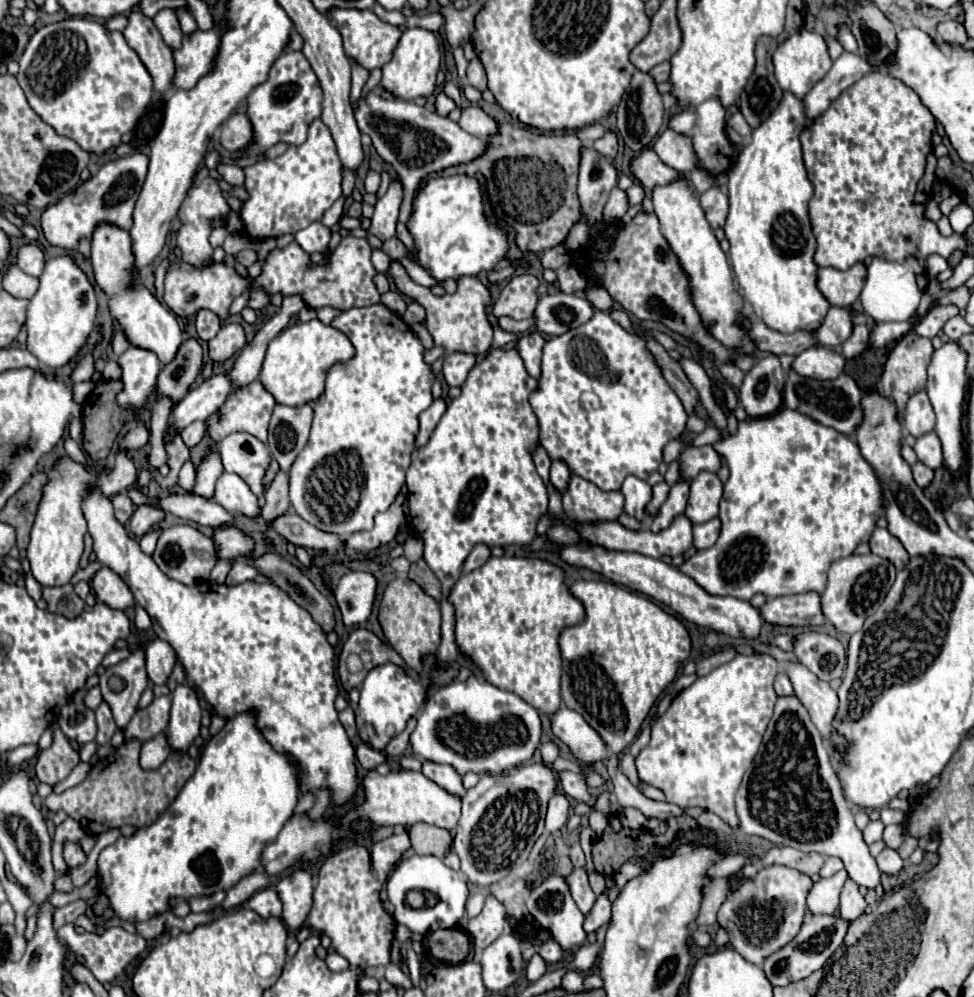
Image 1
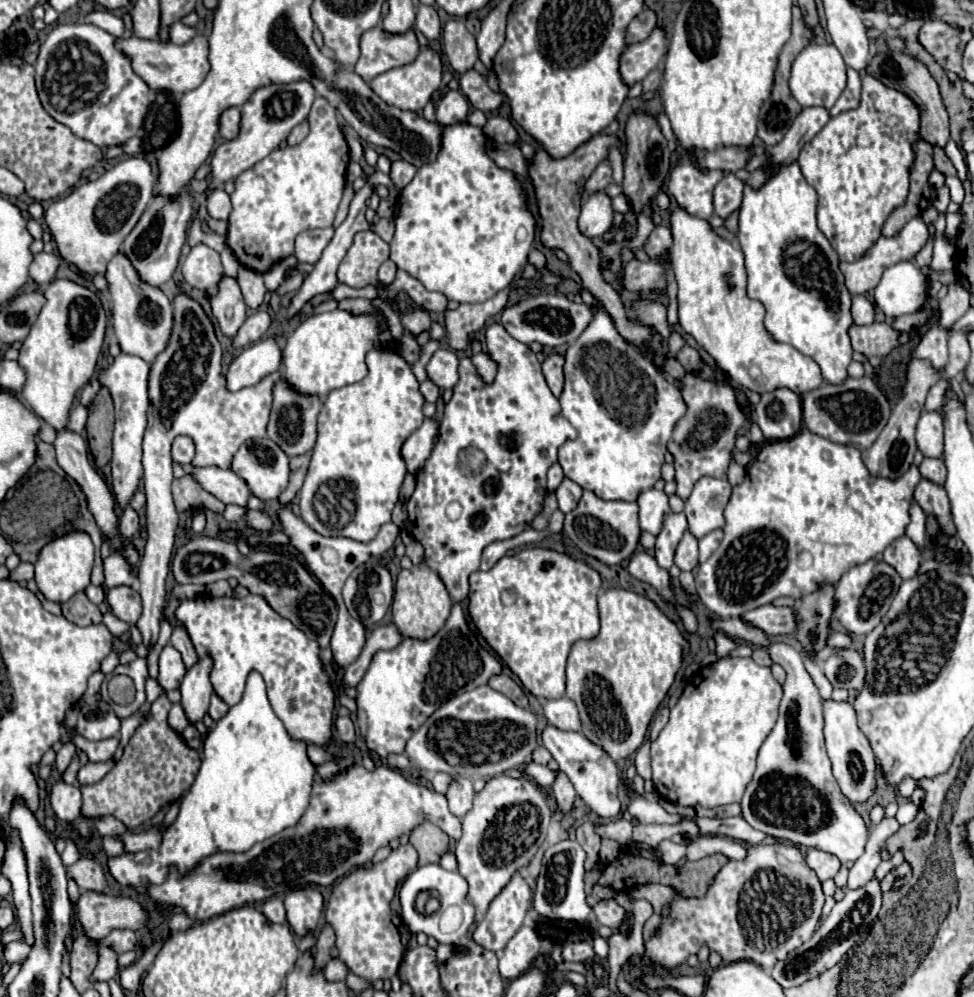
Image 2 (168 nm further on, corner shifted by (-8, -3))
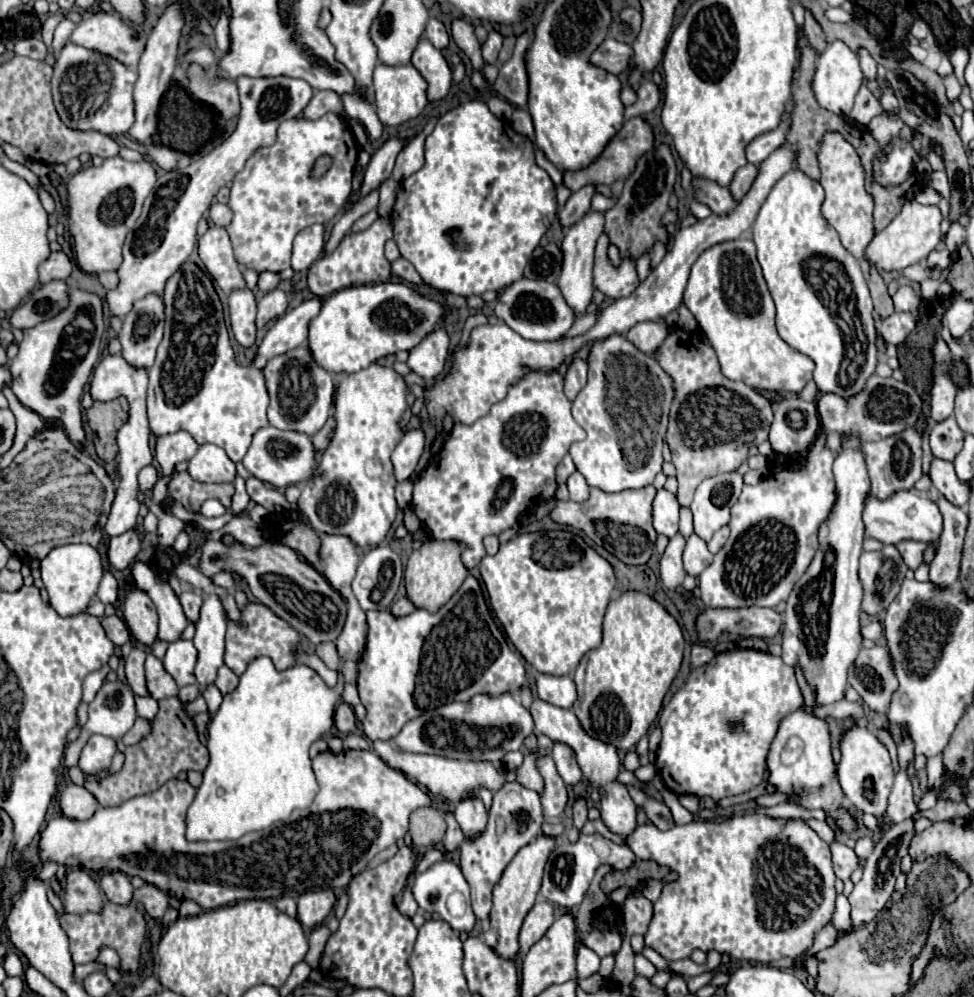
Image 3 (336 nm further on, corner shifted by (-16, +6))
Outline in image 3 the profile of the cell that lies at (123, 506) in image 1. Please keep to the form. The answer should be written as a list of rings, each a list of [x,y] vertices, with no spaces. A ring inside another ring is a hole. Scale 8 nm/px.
[[[128,531],[124,535],[118,535],[118,537],[110,539],[108,551],[106,551],[106,559],[108,559],[112,569],[124,571],[124,569],[128,569],[134,563],[138,551],[140,551],[138,533],[136,531]]]

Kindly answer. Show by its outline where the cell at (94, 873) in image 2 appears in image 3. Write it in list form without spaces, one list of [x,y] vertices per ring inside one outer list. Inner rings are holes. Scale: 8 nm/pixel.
[[[106,873],[102,879],[100,879],[100,889],[104,891],[106,899],[116,903],[116,905],[130,905],[132,903],[132,893],[134,893],[134,887],[130,885],[128,877],[124,873]]]

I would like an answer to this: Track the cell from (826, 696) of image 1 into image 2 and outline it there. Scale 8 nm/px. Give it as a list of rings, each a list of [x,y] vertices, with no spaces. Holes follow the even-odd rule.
[[[832,698],[822,702],[824,708],[824,736],[826,736],[826,750],[832,760],[834,776],[842,788],[842,792],[850,798],[850,802],[864,802],[876,788],[876,762],[872,748],[866,736],[860,732],[856,724],[856,712],[850,702],[836,702]]]

